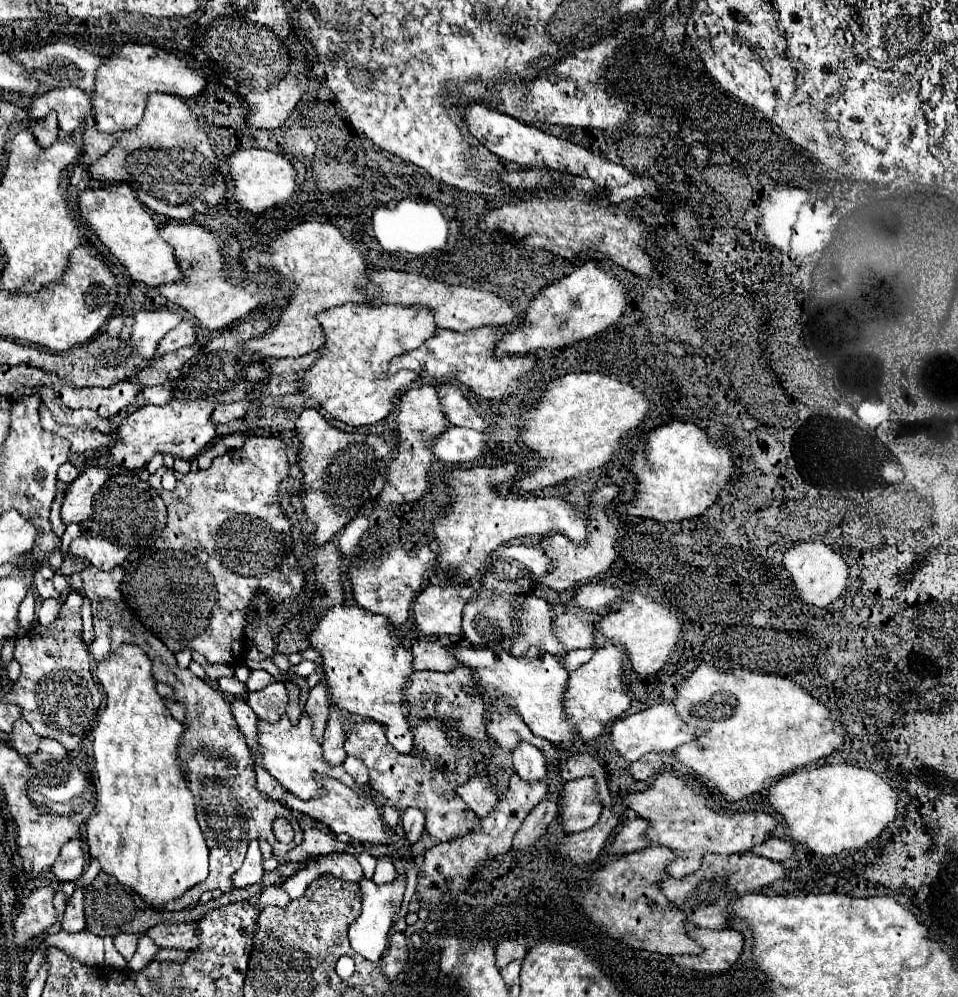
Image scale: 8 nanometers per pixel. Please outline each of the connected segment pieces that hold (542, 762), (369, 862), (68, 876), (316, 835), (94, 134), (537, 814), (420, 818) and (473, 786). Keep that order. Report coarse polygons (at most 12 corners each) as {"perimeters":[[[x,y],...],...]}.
{"perimeters":[[[526,741],[512,751],[516,773],[526,781],[548,773],[542,751]],[[366,851],[356,855],[364,877],[372,879],[376,859]],[[82,841],[62,847],[52,873],[64,883],[84,873]],[[308,827],[304,841],[286,855],[298,863],[310,855],[344,851],[328,831]],[[94,127],[82,133],[82,163],[94,163],[118,141],[118,135]],[[540,801],[518,833],[514,849],[528,849],[558,817],[558,801]],[[416,807],[402,813],[402,827],[410,843],[420,839],[426,813]],[[472,777],[456,787],[478,817],[488,815],[498,803],[488,777]]]}

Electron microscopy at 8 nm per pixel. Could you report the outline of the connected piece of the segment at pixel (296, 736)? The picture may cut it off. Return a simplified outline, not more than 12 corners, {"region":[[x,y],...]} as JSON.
{"region":[[312,719],[258,721],[268,773],[300,799],[324,793],[332,765]]}

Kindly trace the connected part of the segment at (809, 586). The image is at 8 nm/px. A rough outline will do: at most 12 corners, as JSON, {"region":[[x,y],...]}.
{"region":[[800,541],[782,557],[798,597],[826,609],[848,591],[834,545]]}

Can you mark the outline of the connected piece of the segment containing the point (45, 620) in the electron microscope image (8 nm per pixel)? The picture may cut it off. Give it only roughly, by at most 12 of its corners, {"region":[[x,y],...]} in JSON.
{"region":[[46,599],[38,609],[38,623],[48,625],[58,617],[56,599]]}

